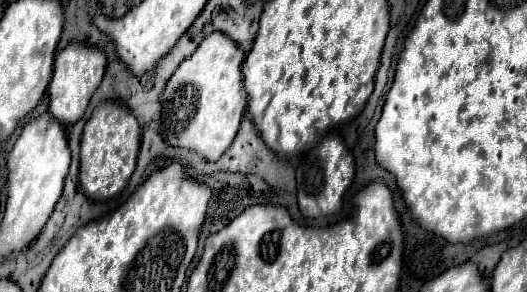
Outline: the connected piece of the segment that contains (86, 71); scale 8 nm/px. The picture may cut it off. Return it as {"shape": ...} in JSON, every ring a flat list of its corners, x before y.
{"shape":[[69,43,63,51,59,51,55,55,53,79,49,83,49,113,53,117,57,117,63,125,77,123,81,119,81,115,85,113,93,91,99,87,99,83,103,79,105,65,107,65,105,53,93,45]]}

